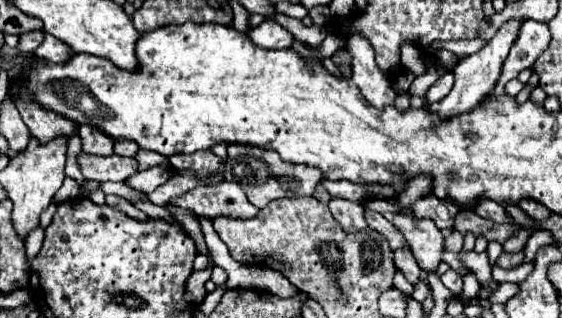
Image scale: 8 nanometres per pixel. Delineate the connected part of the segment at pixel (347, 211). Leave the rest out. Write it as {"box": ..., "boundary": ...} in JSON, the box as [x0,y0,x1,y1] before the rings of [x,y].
{"box":[329,198,367,234],"boundary":[[[331,198],[329,210],[347,234],[357,234],[357,232],[363,232],[367,228],[365,208],[359,202],[349,202],[343,198]]]}

